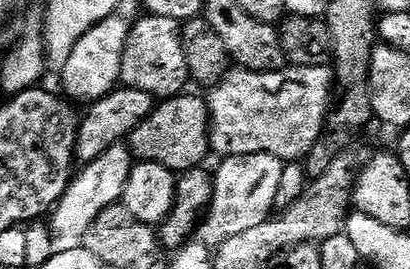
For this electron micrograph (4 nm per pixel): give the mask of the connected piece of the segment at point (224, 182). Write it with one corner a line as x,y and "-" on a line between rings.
248,154
226,158
213,174
213,204
211,218
217,225
218,235
228,236
247,232
255,224
263,224
275,210
275,192
283,177
285,162
270,154

